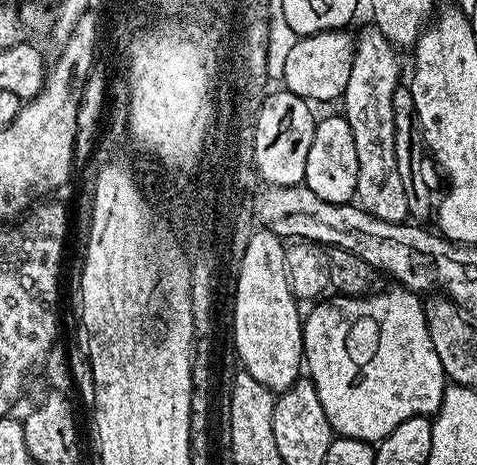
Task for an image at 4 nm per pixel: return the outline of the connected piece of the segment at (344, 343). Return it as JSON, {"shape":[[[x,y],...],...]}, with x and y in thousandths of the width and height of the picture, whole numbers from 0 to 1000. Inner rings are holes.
{"shape":[[[824,619],[832,622],[807,622],[801,630],[784,626],[763,639],[698,634],[692,647],[665,652],[675,656],[658,654],[648,680],[637,684],[631,710],[631,727],[639,731],[635,776],[669,849],[669,867],[677,867],[677,892],[686,892],[709,940],[795,953],[820,935],[836,910],[864,897],[906,899],[925,873],[937,813],[904,738],[885,641],[864,622]]]}

